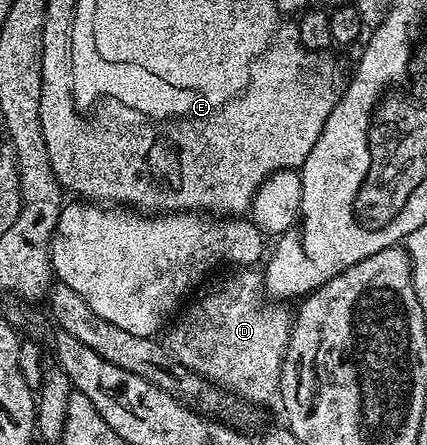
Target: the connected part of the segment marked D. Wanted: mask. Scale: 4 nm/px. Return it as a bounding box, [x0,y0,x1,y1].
[161,266,293,406]

